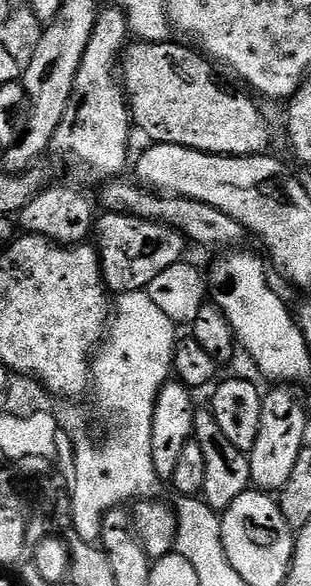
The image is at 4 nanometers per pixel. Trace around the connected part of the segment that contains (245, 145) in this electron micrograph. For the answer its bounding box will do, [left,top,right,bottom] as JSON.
[124,41,271,155]

